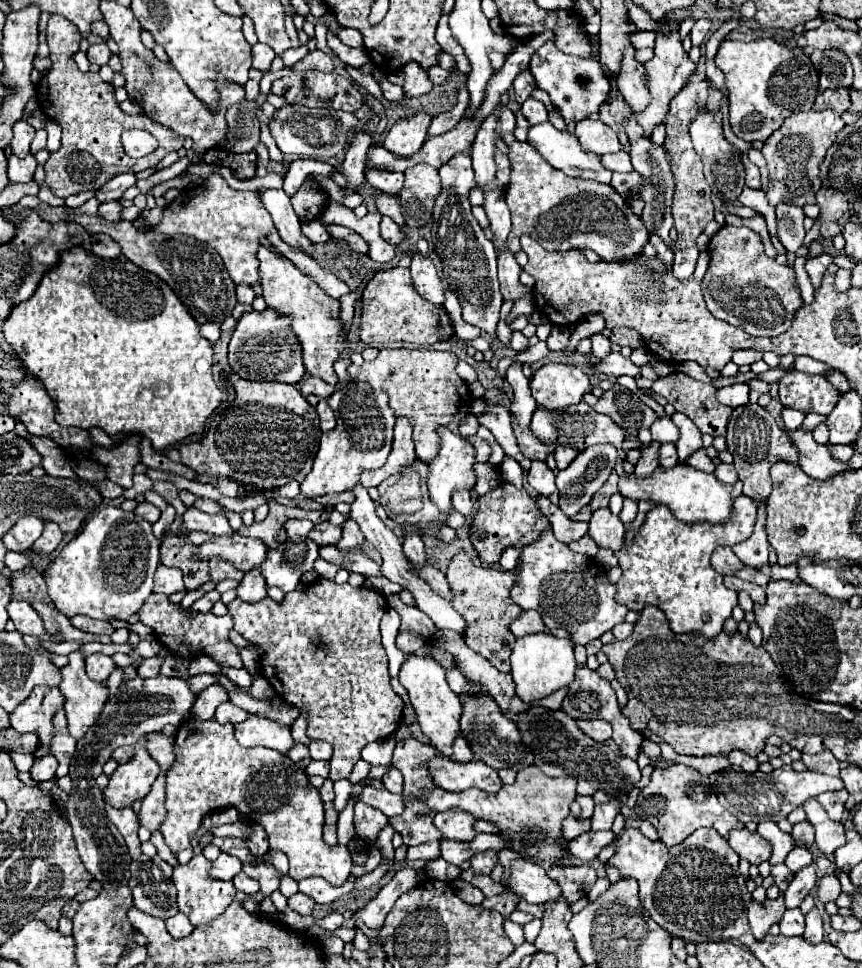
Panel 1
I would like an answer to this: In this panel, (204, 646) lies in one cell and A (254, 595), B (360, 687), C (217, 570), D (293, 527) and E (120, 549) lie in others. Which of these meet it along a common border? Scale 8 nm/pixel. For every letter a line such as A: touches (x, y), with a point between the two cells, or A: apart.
A: apart
B: touches (232, 619)
C: apart
D: apart
E: touches (142, 602)

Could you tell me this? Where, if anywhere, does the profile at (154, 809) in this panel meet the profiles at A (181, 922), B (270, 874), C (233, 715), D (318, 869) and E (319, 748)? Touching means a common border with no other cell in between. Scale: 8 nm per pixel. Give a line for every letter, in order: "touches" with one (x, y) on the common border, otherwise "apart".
A: apart
B: apart
C: apart
D: touches (164, 801)
E: apart

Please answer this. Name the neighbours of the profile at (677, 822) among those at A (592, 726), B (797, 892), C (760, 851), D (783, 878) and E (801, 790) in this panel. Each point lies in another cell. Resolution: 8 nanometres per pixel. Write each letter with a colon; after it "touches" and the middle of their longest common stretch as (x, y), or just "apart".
A: apart
B: apart
C: touches (733, 829)
D: apart
E: touches (722, 805)

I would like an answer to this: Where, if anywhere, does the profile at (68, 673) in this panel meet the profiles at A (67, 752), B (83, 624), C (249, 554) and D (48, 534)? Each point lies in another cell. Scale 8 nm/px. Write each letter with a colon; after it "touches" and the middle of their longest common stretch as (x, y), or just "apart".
A: touches (67, 726)
B: apart
C: apart
D: apart

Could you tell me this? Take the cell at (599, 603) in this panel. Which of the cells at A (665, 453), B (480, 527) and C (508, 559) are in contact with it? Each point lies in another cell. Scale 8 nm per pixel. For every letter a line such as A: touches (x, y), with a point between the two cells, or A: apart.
A: apart
B: touches (536, 540)
C: touches (518, 557)

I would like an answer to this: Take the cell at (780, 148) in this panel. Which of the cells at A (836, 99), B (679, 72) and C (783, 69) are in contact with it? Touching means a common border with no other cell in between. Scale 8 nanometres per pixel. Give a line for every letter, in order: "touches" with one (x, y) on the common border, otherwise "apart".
A: touches (827, 109)
B: apart
C: touches (784, 120)

